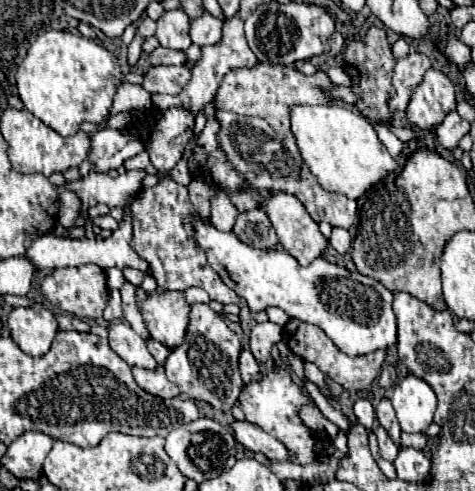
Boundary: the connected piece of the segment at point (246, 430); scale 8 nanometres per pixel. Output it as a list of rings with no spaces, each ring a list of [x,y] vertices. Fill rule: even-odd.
[[[232,420],[230,428],[234,432],[234,438],[238,444],[242,444],[246,450],[252,452],[262,452],[266,458],[270,460],[280,460],[286,462],[290,460],[290,452],[284,448],[282,442],[278,442],[276,438],[272,438],[270,434],[266,434],[262,428],[258,428],[256,424],[250,422],[240,422],[240,420]]]

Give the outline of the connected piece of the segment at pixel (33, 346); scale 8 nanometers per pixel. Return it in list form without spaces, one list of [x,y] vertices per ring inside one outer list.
[[[34,302],[28,308],[14,308],[8,316],[8,326],[12,340],[30,356],[46,354],[58,332],[56,316],[42,302]]]

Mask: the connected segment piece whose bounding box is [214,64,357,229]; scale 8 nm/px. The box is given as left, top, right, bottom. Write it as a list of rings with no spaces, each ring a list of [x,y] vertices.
[[[256,64],[254,68],[234,70],[224,76],[222,86],[216,94],[218,118],[222,124],[222,134],[218,144],[228,154],[232,166],[246,178],[250,184],[250,192],[240,192],[238,196],[230,194],[230,200],[240,212],[256,208],[268,192],[288,192],[294,194],[308,210],[312,220],[328,222],[330,226],[349,229],[357,221],[357,202],[332,194],[320,188],[300,152],[296,148],[294,136],[290,132],[288,110],[294,104],[330,104],[330,98],[322,94],[322,88],[332,86],[324,72],[316,72],[314,76],[304,76],[296,68],[282,64]]]

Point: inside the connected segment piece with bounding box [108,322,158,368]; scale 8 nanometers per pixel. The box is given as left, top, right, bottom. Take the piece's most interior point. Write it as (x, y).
(123, 340)

